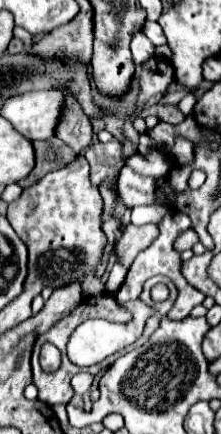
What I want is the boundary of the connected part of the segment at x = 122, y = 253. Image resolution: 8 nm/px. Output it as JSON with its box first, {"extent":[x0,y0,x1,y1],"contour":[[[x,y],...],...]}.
{"extent":[115,225,159,269],"contour":[[[127,225],[121,229],[119,239],[115,243],[115,251],[121,257],[121,263],[125,269],[129,269],[129,265],[135,261],[135,255],[139,255],[139,251],[147,249],[159,235],[159,227],[157,225],[143,225],[143,227],[135,227],[135,225]]]}

